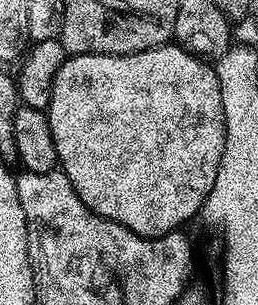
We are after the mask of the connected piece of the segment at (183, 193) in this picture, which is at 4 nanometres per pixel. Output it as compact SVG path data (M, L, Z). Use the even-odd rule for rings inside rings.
M166 44L157 46L154 50L144 50L143 52L135 52L134 54L74 54L66 57L65 63L59 68L59 72L53 81L53 91L51 92L51 104L47 111L49 123L51 124L51 136L55 136L55 152L59 168L67 176L67 180L71 180L71 188L75 188L75 192L79 196L79 200L83 200L83 204L87 204L87 208L91 208L91 212L95 212L99 216L103 216L107 220L117 222L120 226L125 226L131 232L135 232L144 238L162 238L164 234L171 234L182 229L184 222L189 222L192 218L196 219L201 213L201 205L207 200L207 196L211 192L211 188L215 184L215 176L217 169L221 163L223 156L223 148L225 147L225 117L223 116L223 92L221 85L217 79L216 69L208 61L202 60L196 54L188 54L186 50L182 50L176 44Z

